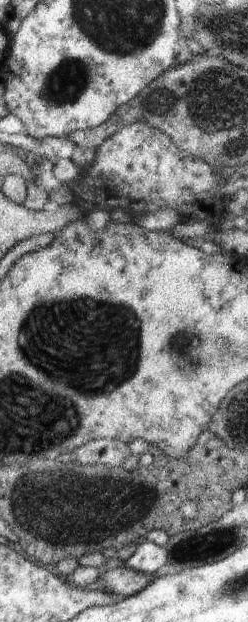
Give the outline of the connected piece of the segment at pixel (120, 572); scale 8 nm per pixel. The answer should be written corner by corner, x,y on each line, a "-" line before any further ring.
121,564
108,571
102,569
99,572
97,579
101,581
102,589
111,593
115,598
135,595
148,585
148,581
152,581
152,576
136,573

